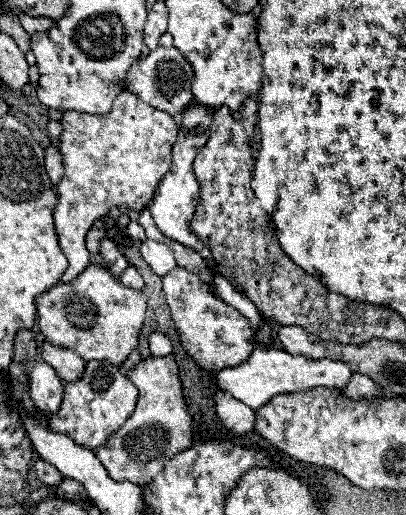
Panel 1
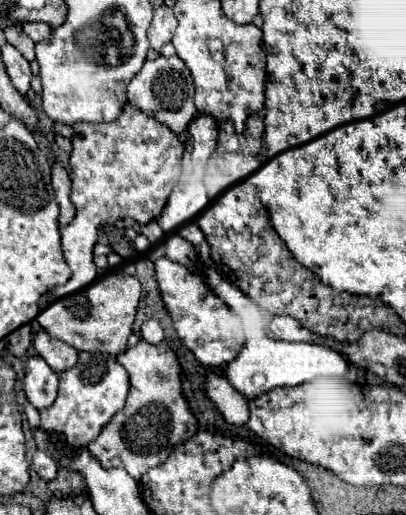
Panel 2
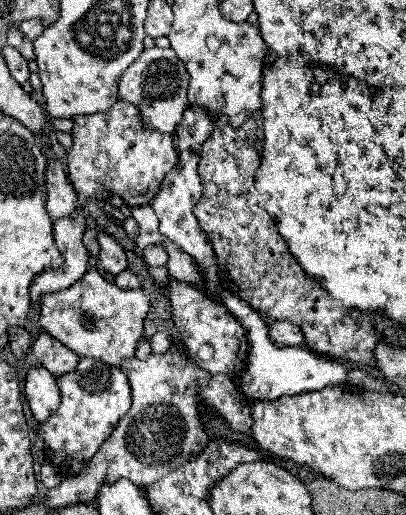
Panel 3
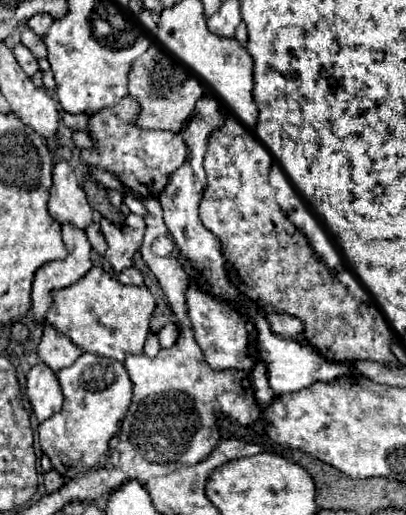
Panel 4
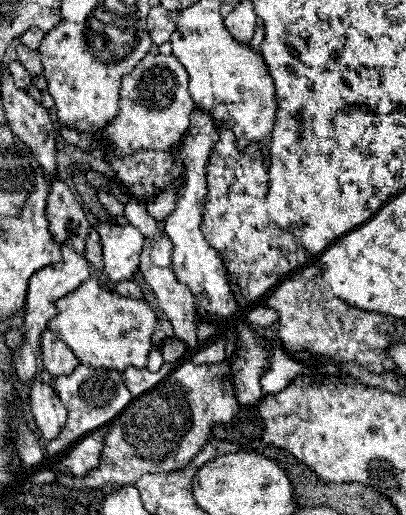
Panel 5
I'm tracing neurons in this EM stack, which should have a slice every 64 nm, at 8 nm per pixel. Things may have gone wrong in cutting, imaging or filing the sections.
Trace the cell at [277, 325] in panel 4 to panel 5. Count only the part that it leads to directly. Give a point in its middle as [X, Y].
[262, 316]

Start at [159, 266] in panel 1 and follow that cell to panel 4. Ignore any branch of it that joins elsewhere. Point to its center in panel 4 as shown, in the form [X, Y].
[163, 246]

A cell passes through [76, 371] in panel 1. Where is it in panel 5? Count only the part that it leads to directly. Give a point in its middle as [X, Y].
[58, 358]

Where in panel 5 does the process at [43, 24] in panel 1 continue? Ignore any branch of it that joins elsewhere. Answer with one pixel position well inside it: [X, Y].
[32, 39]

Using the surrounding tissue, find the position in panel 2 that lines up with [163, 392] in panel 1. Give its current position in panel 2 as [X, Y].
[157, 381]

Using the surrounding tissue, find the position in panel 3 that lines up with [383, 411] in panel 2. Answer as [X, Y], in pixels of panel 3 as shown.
[386, 416]

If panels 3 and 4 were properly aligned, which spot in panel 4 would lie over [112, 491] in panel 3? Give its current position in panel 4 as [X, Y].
[115, 488]

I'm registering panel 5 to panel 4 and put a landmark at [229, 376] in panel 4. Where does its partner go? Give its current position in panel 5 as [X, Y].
[213, 370]

